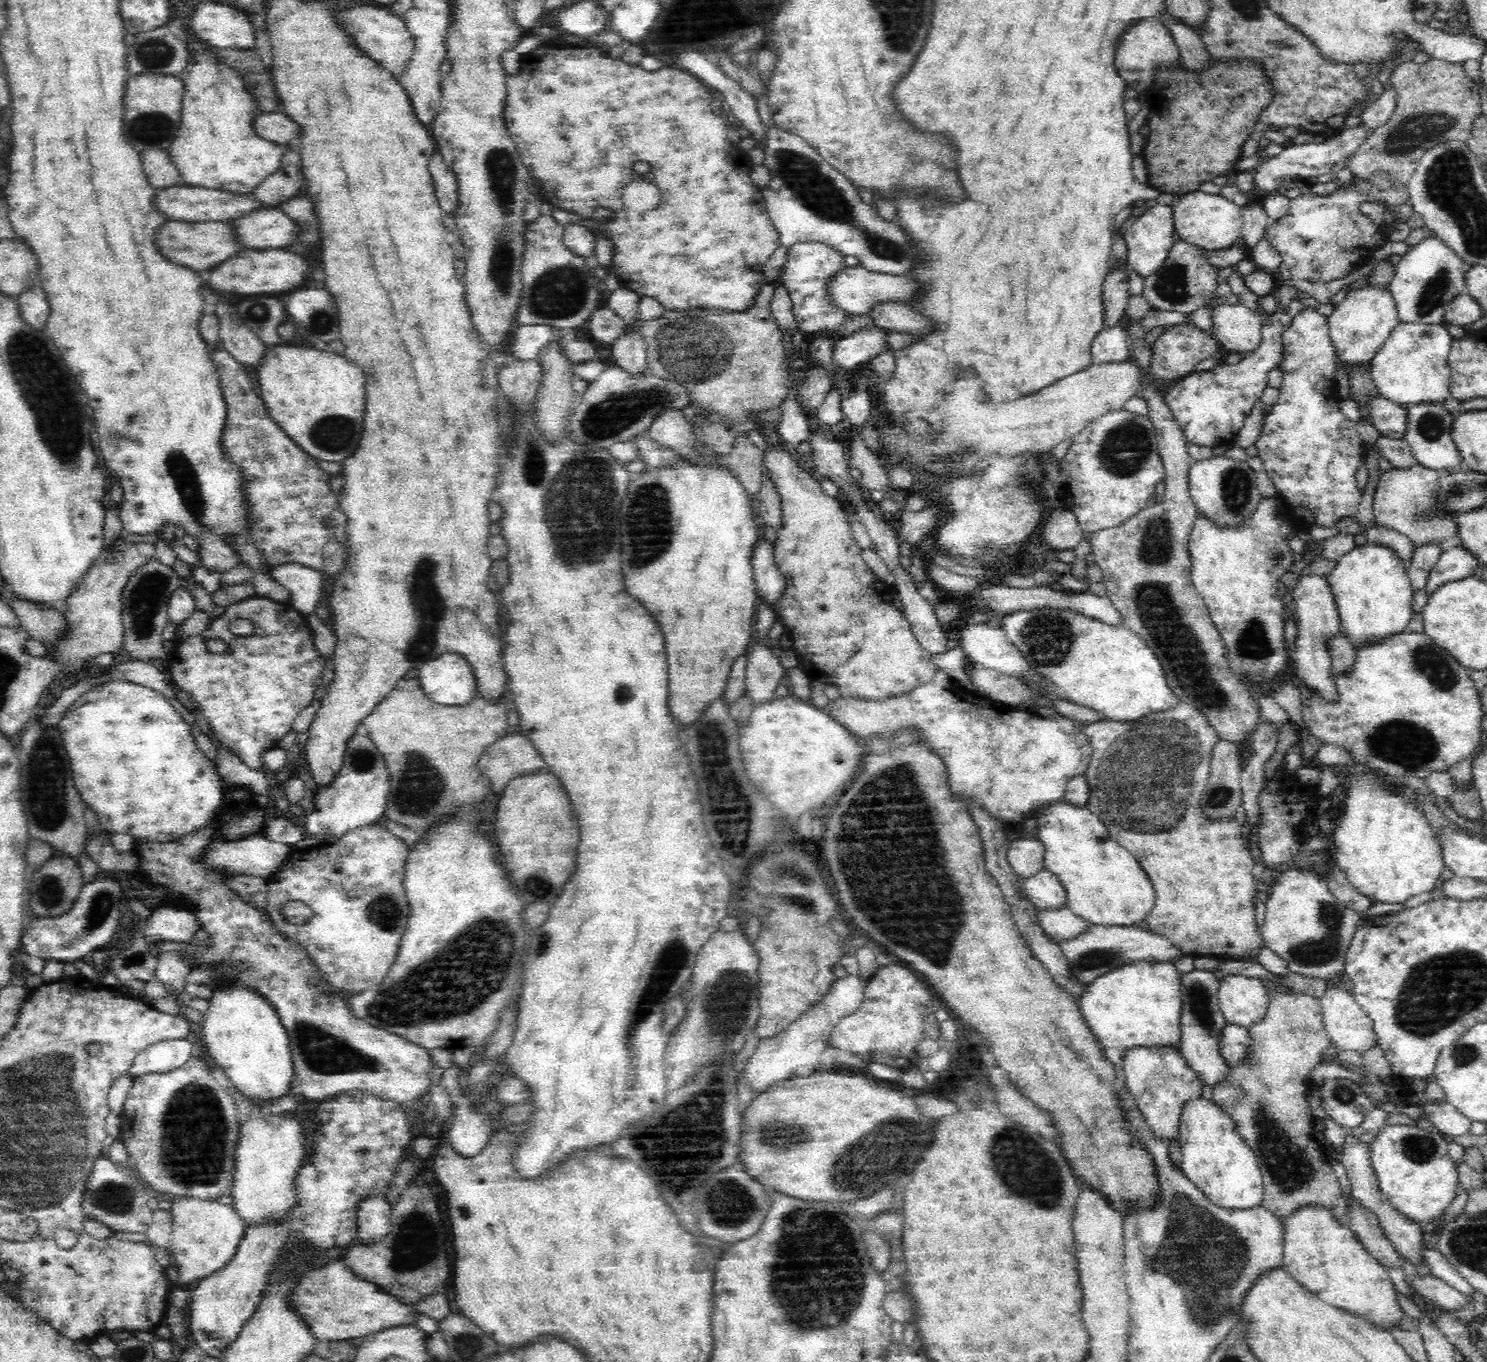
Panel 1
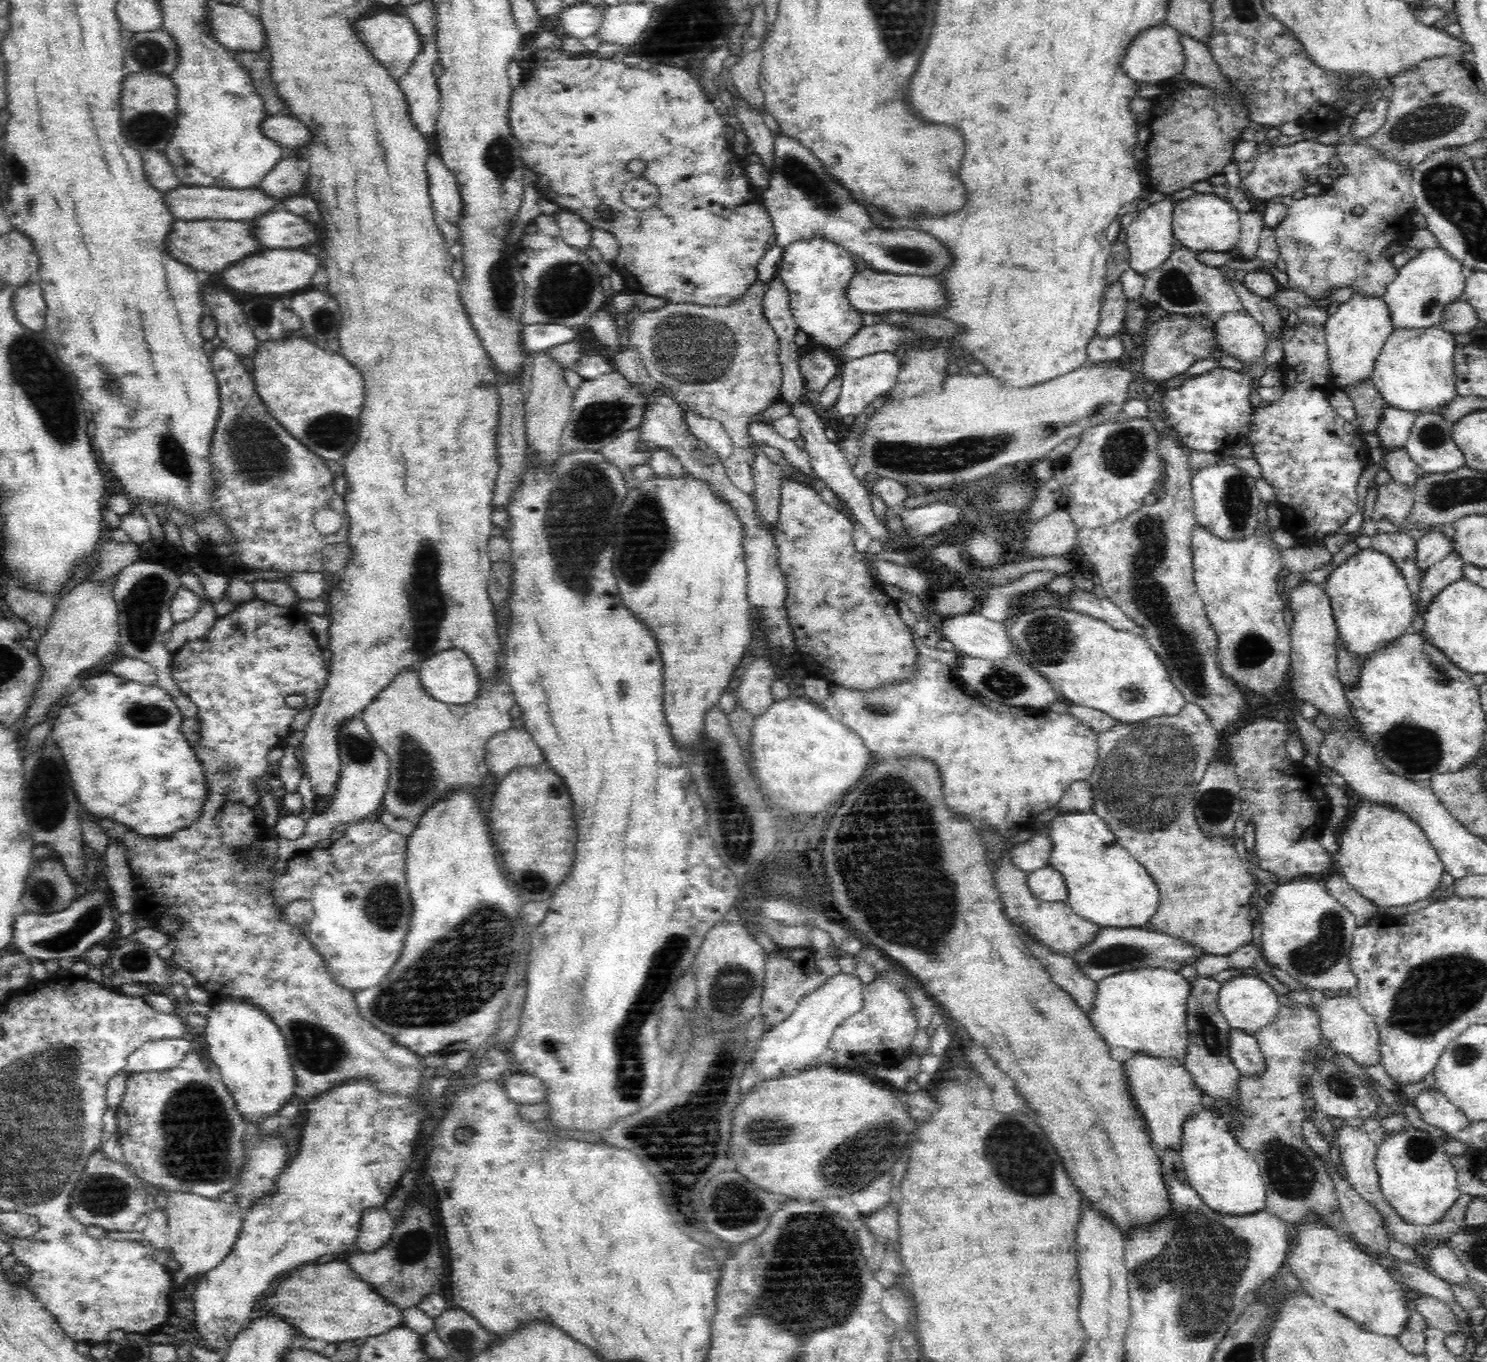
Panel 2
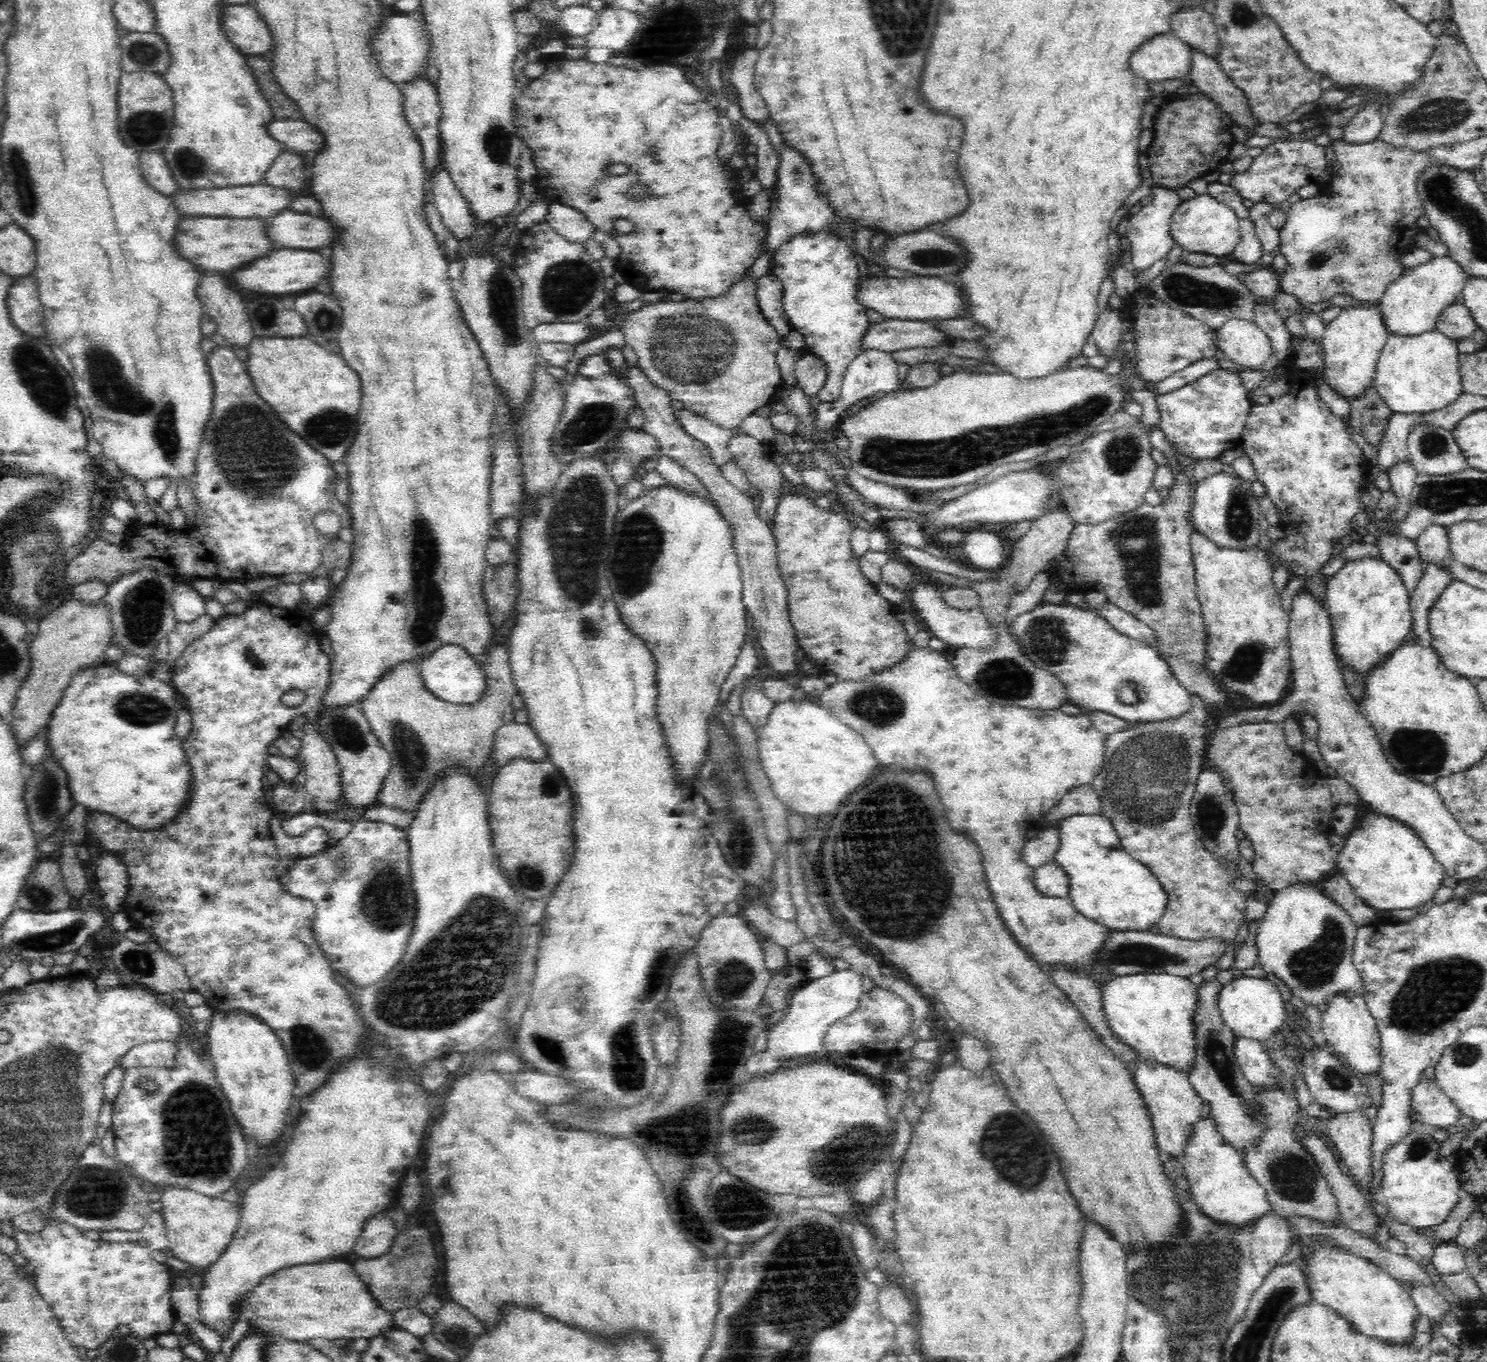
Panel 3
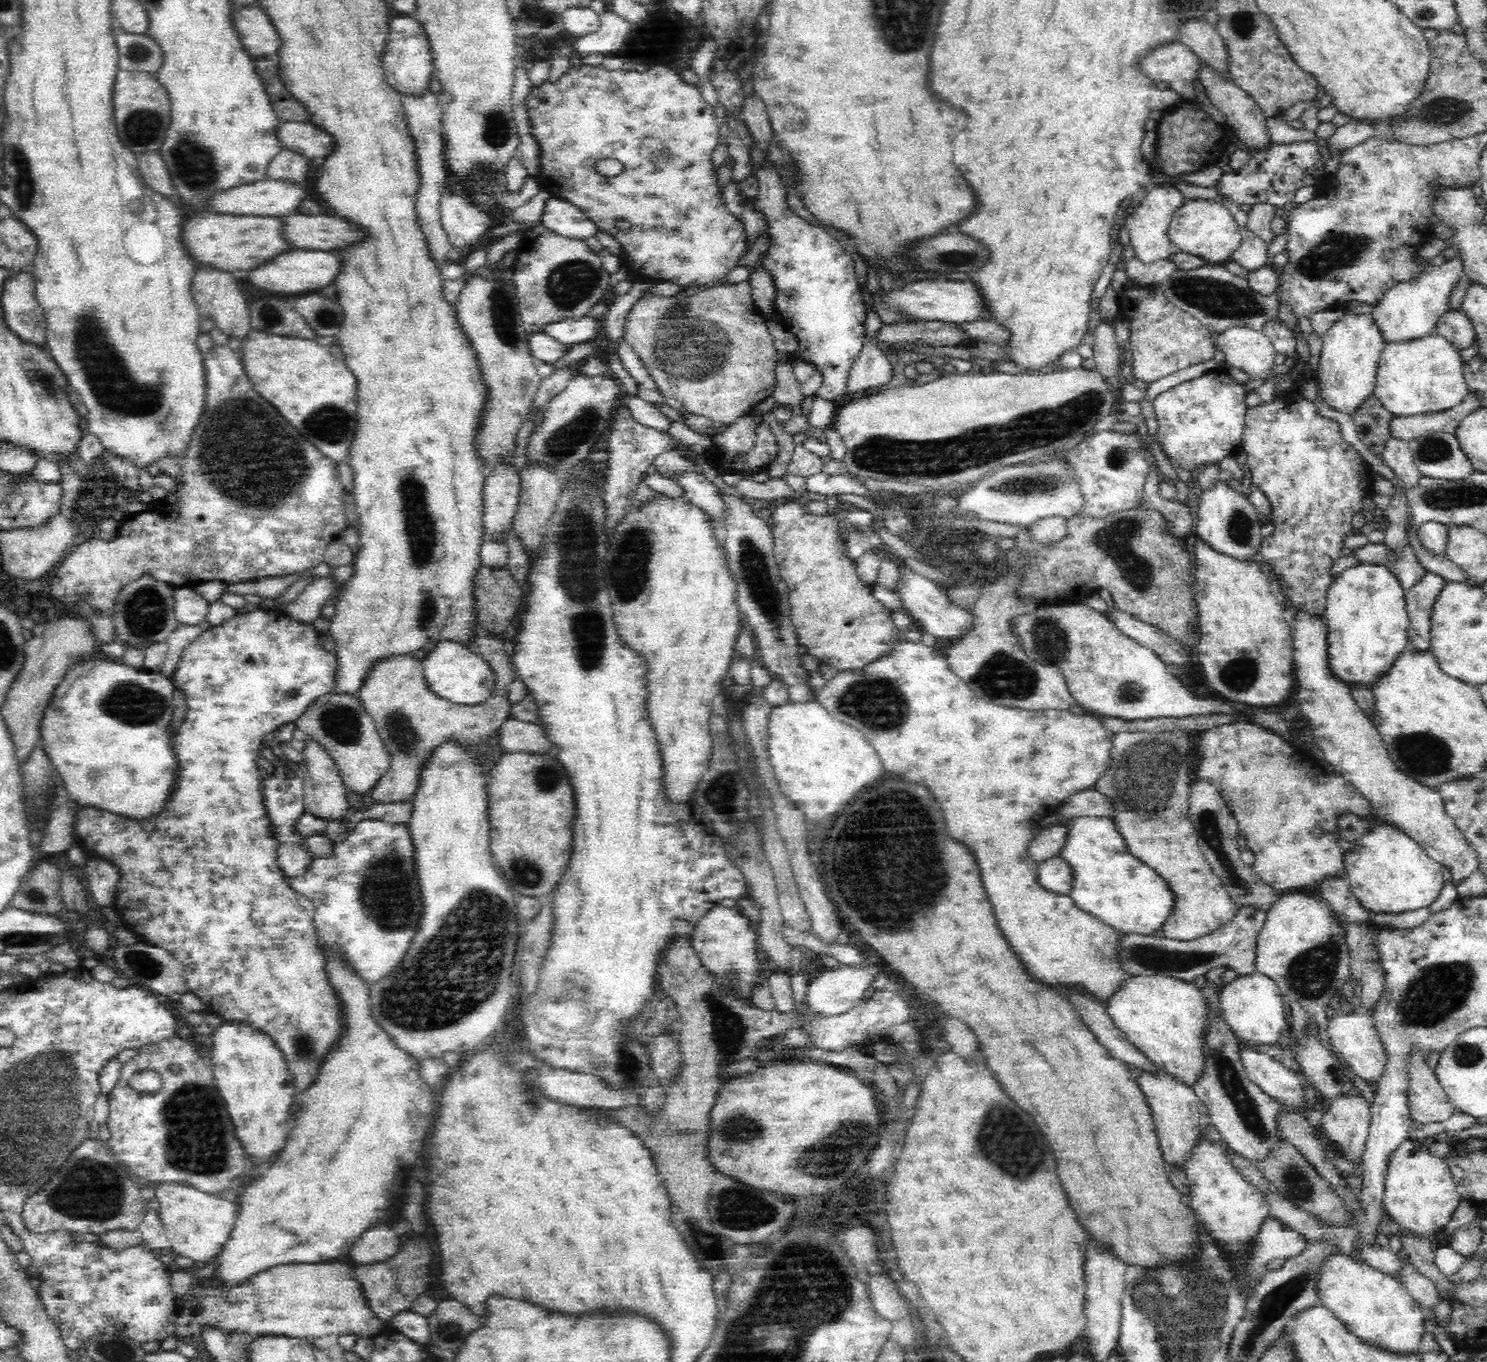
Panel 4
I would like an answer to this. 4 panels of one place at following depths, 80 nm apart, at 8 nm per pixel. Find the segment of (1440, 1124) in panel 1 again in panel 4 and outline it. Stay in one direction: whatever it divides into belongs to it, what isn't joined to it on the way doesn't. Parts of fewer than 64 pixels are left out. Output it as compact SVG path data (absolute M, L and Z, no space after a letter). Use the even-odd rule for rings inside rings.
M1416 1053L1411 1058L1409 1073L1408 1106L1411 1119L1419 1126L1448 1120L1455 1108L1449 1103L1435 1070L1428 1067L1424 1055Z

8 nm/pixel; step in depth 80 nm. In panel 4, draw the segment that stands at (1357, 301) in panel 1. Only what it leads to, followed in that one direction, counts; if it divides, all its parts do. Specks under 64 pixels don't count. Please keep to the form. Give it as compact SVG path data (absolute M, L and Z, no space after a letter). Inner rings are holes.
M1345 313L1321 337L1320 386L1322 398L1332 408L1352 414L1373 393L1378 364L1387 344L1381 330L1373 320L1373 313Z

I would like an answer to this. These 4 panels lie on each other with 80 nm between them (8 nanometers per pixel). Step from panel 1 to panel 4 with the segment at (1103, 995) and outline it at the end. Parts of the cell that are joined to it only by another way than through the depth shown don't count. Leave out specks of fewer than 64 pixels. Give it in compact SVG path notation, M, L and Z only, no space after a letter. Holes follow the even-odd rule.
M1132 975L1116 989L1106 1005L1116 1027L1159 1069L1188 1086L1202 1076L1208 1007L1203 991L1195 983L1165 975Z

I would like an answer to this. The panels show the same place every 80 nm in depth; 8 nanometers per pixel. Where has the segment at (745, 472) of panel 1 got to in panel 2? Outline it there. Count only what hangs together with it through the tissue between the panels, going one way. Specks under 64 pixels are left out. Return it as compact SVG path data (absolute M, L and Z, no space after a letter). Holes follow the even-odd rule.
M758 281L752 284L752 287L745 292L740 300L736 303L731 303L728 306L700 306L690 303L667 303L660 310L657 311L639 311L635 318L628 324L627 330L629 331L629 342L637 348L637 353L640 354L642 366L646 367L646 371L649 375L661 384L664 384L668 389L671 389L675 400L680 404L688 404L688 411L698 413L701 417L711 418L718 420L724 425L724 428L728 431L733 442L732 454L726 460L723 461L723 465L726 467L728 478L746 494L753 493L755 491L755 482L752 472L752 465L755 461L755 446L756 442L751 438L748 427L748 420L750 416L758 414L767 408L770 408L772 404L780 402L781 398L781 386L782 386L782 363L780 363L780 339L776 331L772 328L769 320L766 318L763 301L766 292L768 292L768 284Z

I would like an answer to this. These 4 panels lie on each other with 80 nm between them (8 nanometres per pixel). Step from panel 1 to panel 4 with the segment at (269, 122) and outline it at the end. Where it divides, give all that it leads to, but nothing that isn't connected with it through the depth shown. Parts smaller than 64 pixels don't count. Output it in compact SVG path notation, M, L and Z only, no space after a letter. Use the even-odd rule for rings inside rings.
M281 121L276 126L284 148L306 158L324 158L335 148L335 139L312 122Z

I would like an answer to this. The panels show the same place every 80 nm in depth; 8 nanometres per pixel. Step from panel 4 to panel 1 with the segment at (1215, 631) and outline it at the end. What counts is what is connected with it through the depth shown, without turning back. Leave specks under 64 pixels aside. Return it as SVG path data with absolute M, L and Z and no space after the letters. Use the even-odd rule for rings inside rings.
M1263 497L1245 522L1239 526L1219 526L1198 510L1188 538L1191 558L1190 578L1195 590L1205 601L1209 616L1220 631L1227 648L1227 662L1234 674L1244 674L1250 680L1272 680L1288 666L1288 650L1284 643L1287 614L1282 606L1280 583L1282 576L1294 570L1295 552L1290 549L1288 536L1295 532L1291 520L1283 517L1276 498Z

